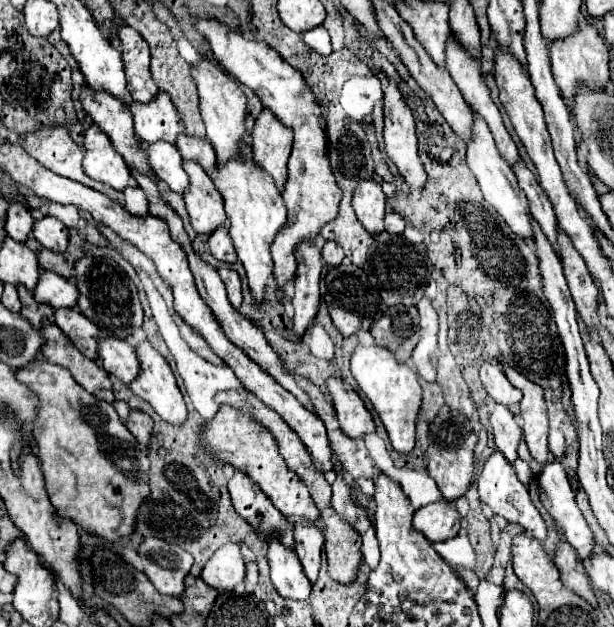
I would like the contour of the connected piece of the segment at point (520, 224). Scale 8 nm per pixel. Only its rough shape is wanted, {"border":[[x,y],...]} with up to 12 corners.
{"border":[[475,114],[467,164],[483,198],[535,242],[527,196]]}

